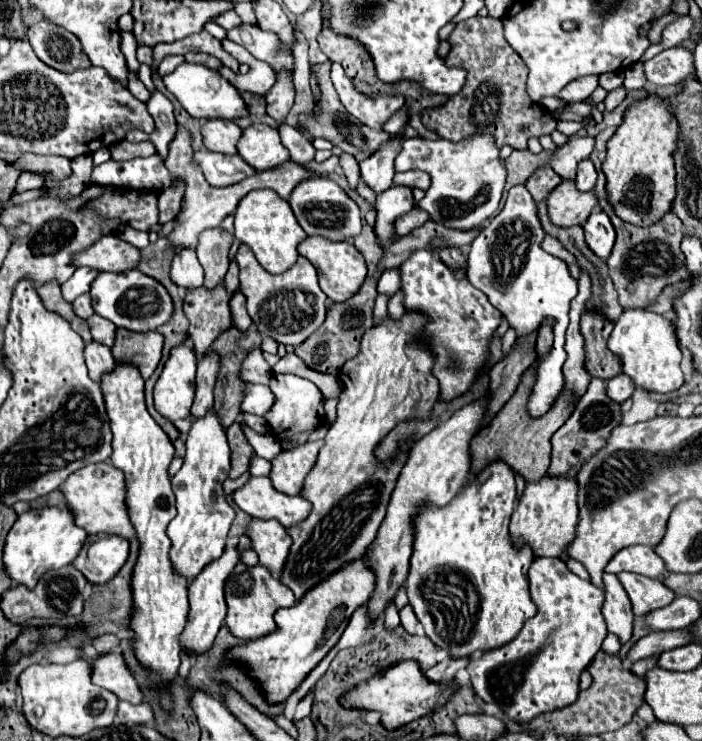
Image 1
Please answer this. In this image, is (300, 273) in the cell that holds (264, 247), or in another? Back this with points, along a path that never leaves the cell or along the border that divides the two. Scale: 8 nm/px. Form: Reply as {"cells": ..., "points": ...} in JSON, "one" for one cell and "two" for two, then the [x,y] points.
{"cells":"two","points":[[240,243],[249,246],[259,264],[271,274],[286,272],[291,266],[295,265],[300,256]]}

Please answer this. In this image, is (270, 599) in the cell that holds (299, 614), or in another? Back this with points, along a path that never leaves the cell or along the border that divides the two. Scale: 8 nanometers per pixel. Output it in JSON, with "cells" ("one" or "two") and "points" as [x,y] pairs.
{"cells":"two","points":[[246,641],[258,640],[276,632],[278,628],[274,619],[275,612],[281,608],[290,608],[298,601]]}

